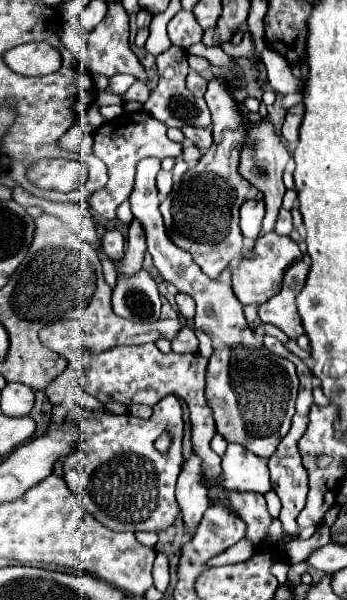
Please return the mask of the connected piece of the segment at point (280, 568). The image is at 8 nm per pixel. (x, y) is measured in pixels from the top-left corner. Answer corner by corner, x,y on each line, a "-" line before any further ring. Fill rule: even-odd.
276,559
271,568
271,573
277,578
279,584
284,584
287,580
287,572
290,568
289,564
282,559

